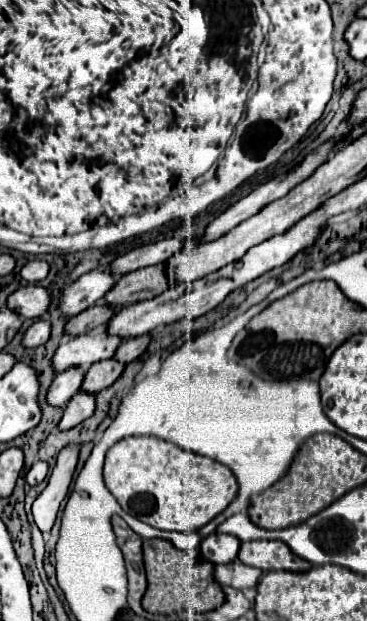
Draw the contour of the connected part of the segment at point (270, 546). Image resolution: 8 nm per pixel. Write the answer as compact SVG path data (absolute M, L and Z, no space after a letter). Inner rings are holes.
M247 541L241 543L239 559L261 571L287 569L287 571L309 571L311 563L297 557L281 541Z

